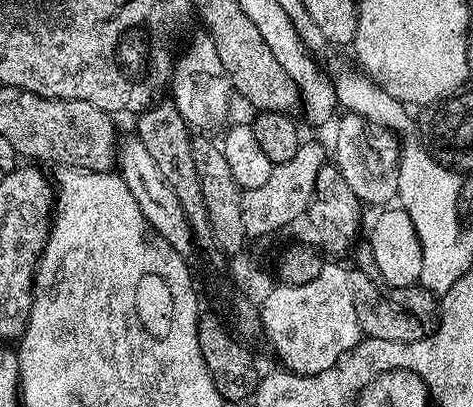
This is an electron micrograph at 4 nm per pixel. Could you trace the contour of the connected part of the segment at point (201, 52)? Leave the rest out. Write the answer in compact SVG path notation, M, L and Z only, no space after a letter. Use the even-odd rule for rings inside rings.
M202 34L197 36L191 47L174 62L169 84L171 102L181 113L182 119L194 130L213 129L221 124L224 126L228 122L229 107L231 99L233 100L231 80L217 56L217 47L210 34Z

